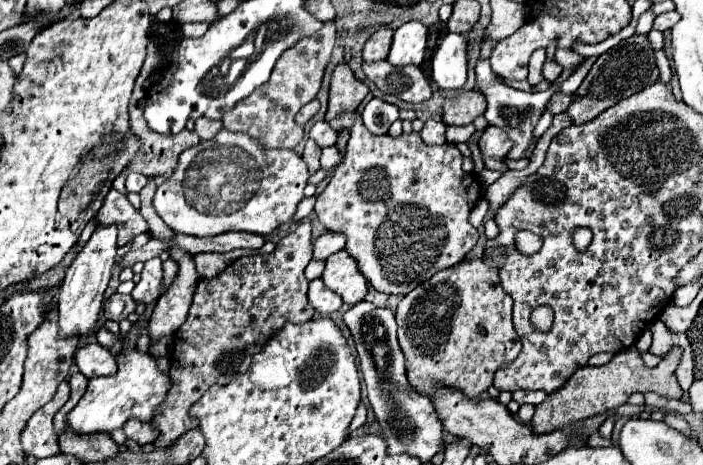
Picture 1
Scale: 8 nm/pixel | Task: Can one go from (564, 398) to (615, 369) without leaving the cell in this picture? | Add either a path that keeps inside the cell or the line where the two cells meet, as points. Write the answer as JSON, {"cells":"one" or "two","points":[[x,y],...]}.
{"cells":"one","points":[[594,390]]}

